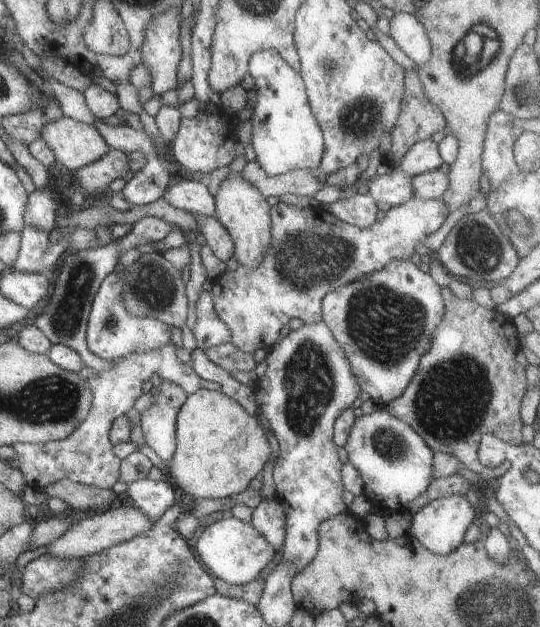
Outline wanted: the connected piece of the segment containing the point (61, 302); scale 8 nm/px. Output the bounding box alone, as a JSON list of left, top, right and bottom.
[31,216,172,366]

